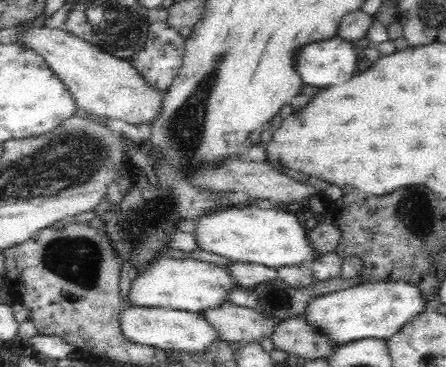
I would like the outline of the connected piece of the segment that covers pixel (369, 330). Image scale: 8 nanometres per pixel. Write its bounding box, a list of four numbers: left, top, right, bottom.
[304,280,429,345]

